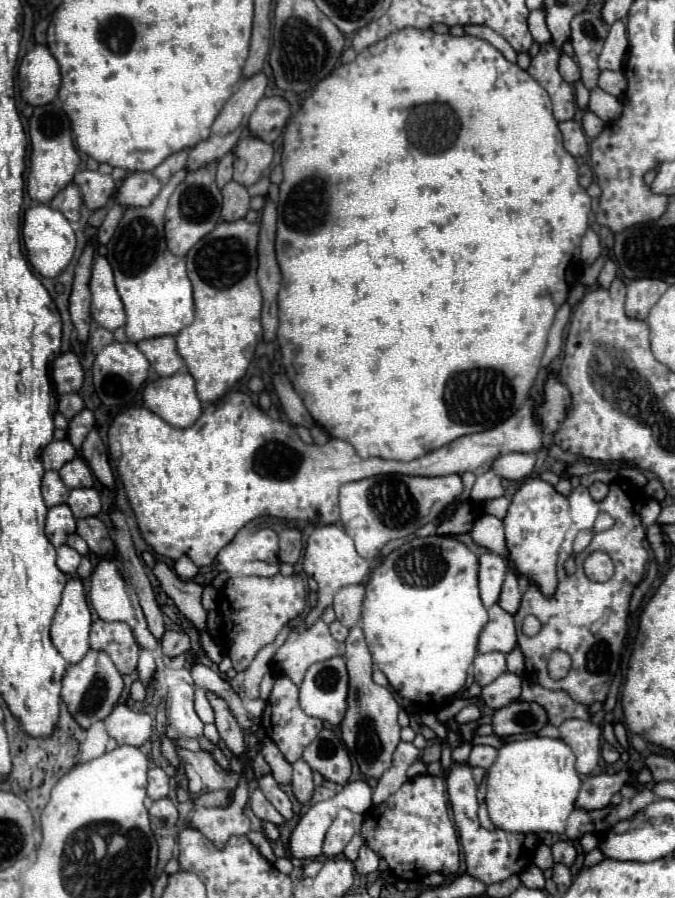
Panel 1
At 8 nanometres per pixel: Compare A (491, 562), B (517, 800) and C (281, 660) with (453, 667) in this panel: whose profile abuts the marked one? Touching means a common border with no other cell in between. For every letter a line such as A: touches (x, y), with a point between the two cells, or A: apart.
A: touches (478, 585)
B: apart
C: apart

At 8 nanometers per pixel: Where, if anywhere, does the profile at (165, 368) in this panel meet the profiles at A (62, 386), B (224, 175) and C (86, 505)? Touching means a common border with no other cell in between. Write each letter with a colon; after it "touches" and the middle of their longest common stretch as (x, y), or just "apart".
A: apart
B: apart
C: apart

